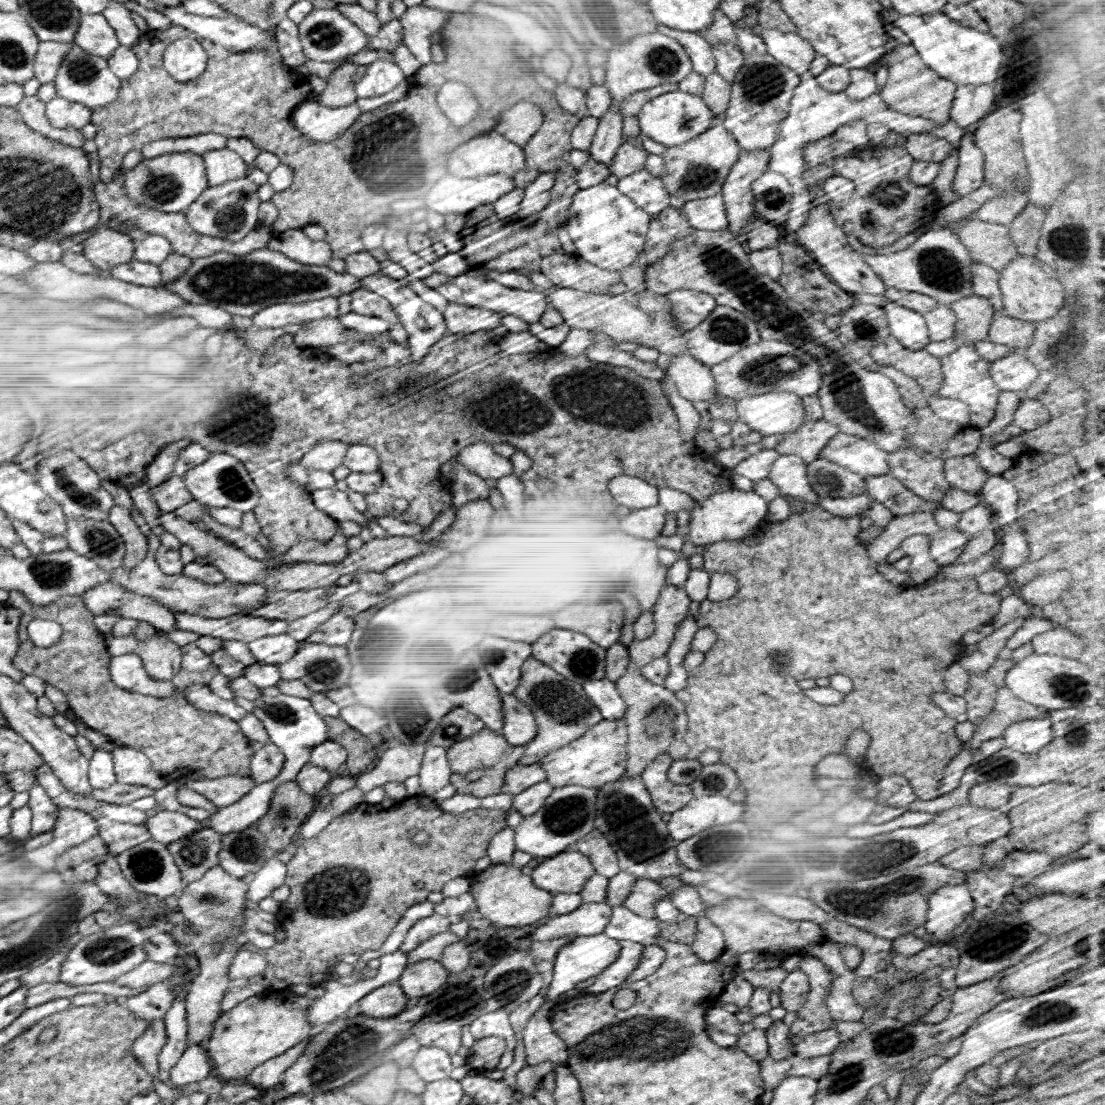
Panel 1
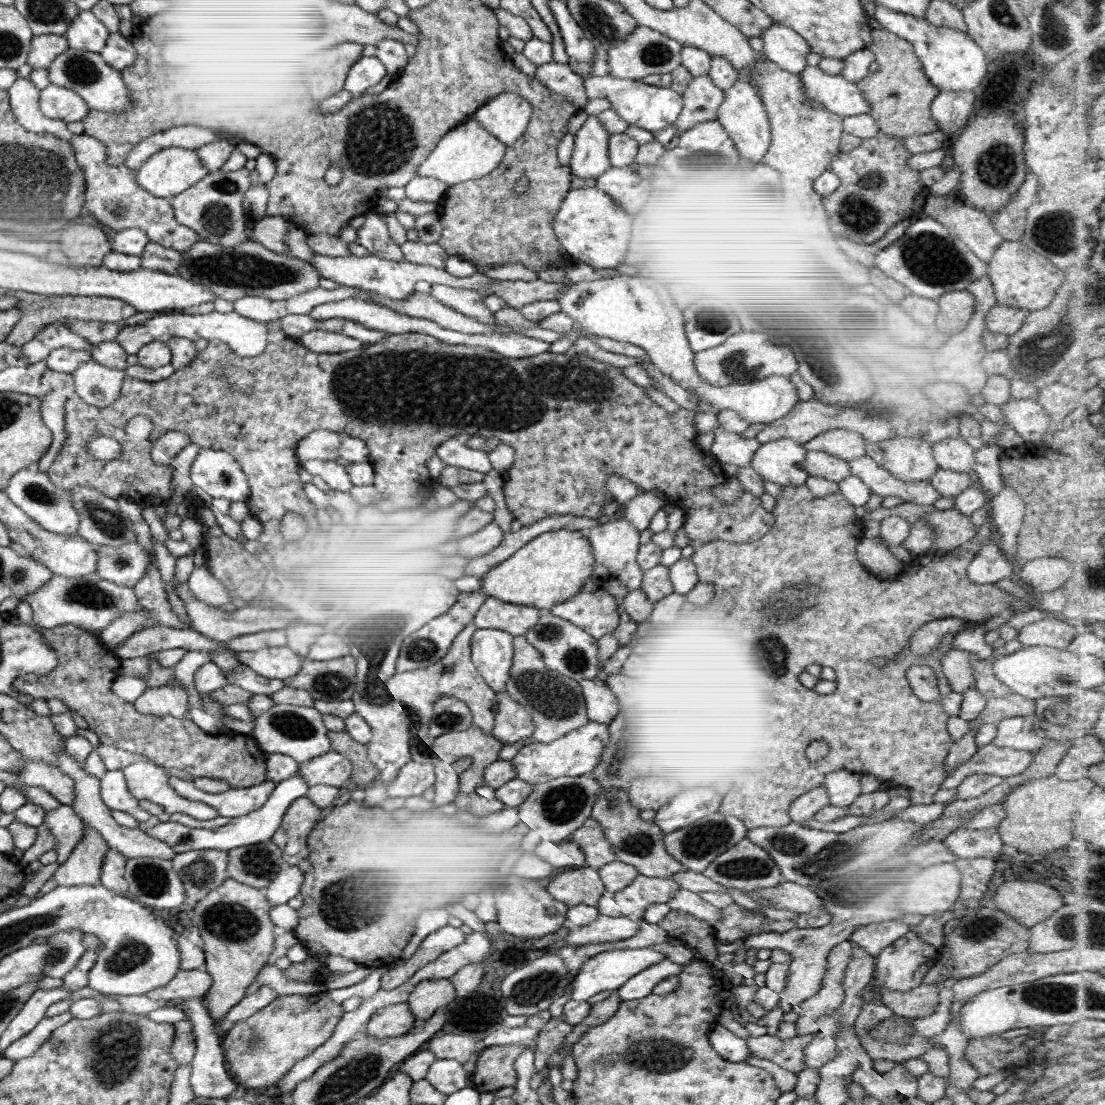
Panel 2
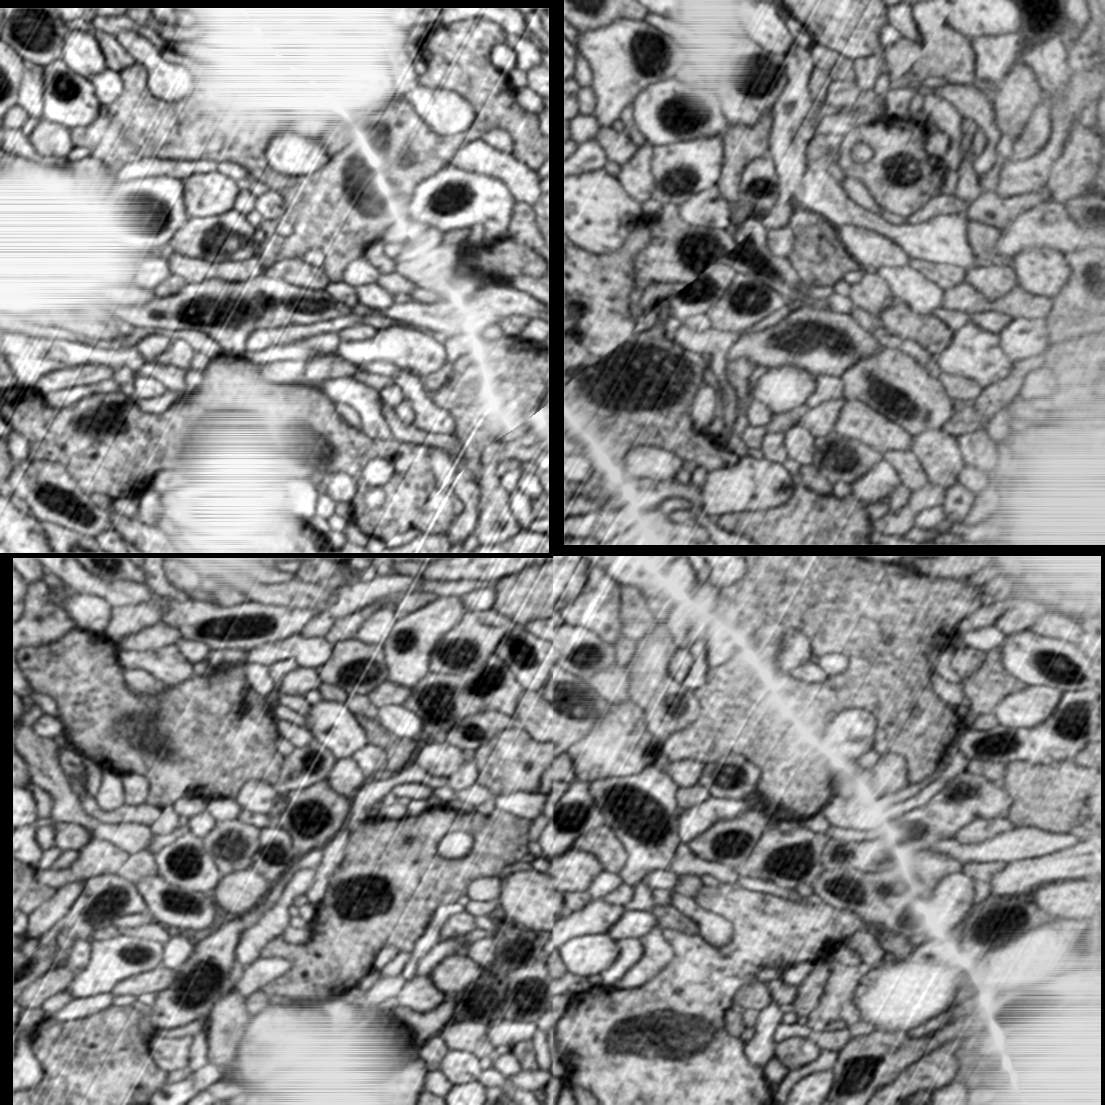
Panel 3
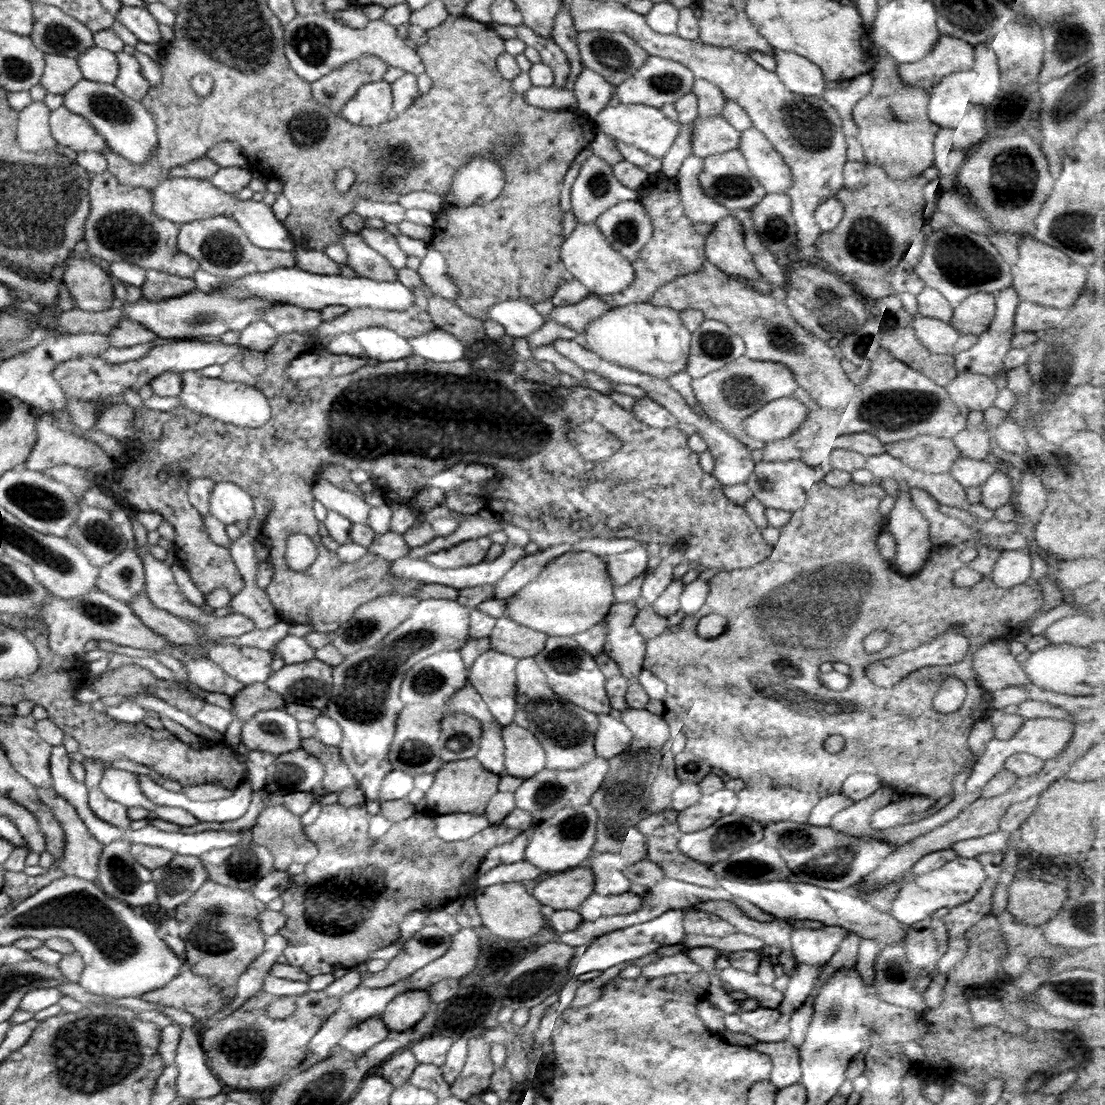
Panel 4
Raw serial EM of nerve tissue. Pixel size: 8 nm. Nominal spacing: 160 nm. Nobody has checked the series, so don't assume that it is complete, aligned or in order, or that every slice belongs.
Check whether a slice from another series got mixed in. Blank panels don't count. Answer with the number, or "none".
none

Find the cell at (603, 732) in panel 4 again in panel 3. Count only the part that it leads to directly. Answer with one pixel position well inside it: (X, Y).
(613, 684)

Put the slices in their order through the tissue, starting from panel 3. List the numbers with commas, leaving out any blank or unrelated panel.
3, 1, 2, 4

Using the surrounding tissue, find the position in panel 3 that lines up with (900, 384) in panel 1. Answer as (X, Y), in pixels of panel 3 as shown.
(917, 357)

